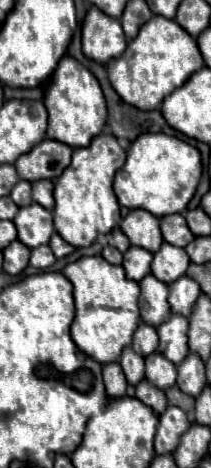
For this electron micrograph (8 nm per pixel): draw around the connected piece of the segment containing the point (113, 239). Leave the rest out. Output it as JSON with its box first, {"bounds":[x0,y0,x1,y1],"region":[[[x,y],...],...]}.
{"bounds":[107,227,129,253],"region":[[[115,227],[111,233],[107,233],[107,243],[117,247],[121,253],[125,253],[127,247],[129,247],[129,239],[125,237],[125,233],[121,233],[119,227]]]}

